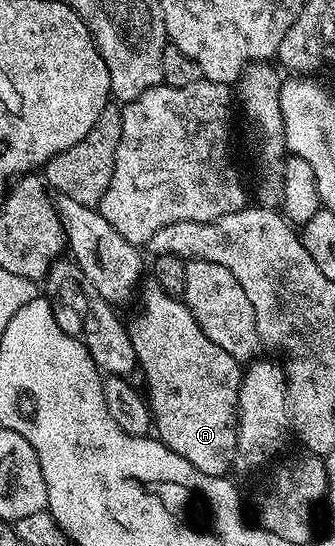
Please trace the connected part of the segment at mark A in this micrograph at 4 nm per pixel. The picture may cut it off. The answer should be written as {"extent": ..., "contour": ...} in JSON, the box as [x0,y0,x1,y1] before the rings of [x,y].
{"extent":[128,280,243,478],"contour":[[[153,280],[141,287],[140,298],[141,294],[142,307],[134,319],[129,319],[128,329],[136,348],[140,374],[146,377],[144,390],[148,395],[156,437],[172,448],[176,456],[184,456],[192,468],[200,468],[200,472],[217,478],[229,475],[230,466],[232,470],[238,457],[238,397],[243,367],[232,356],[228,356],[220,344],[212,344],[212,340],[204,336],[200,324],[196,324],[196,316],[192,316],[181,297],[170,295]]]}

